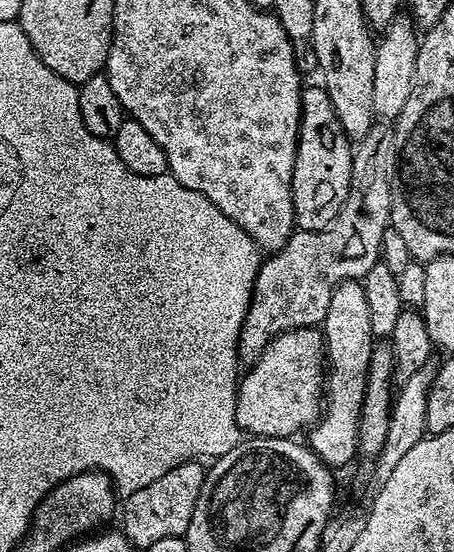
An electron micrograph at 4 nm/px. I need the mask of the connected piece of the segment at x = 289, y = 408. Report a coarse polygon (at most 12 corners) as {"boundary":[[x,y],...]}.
{"boundary":[[318,327],[272,336],[242,373],[235,426],[294,437],[325,407]]}

